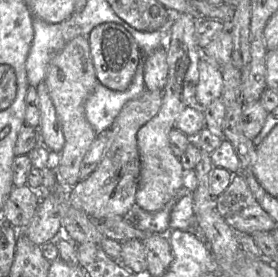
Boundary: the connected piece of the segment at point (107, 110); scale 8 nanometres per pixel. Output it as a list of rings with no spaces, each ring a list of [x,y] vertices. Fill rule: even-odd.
[[[144,57],[141,58],[127,90],[114,91],[97,83],[84,105],[85,117],[97,134],[111,127],[126,102],[146,90],[143,77]]]

